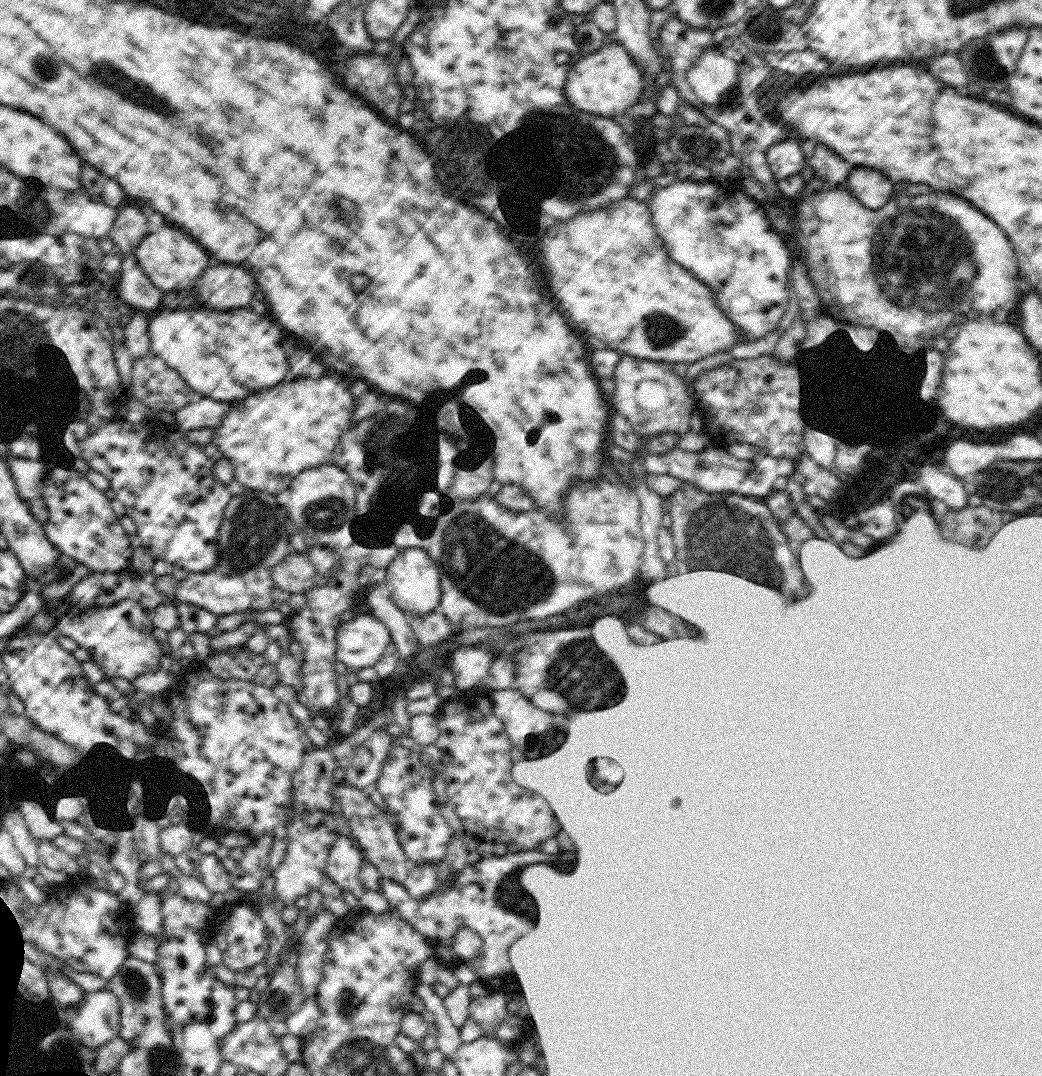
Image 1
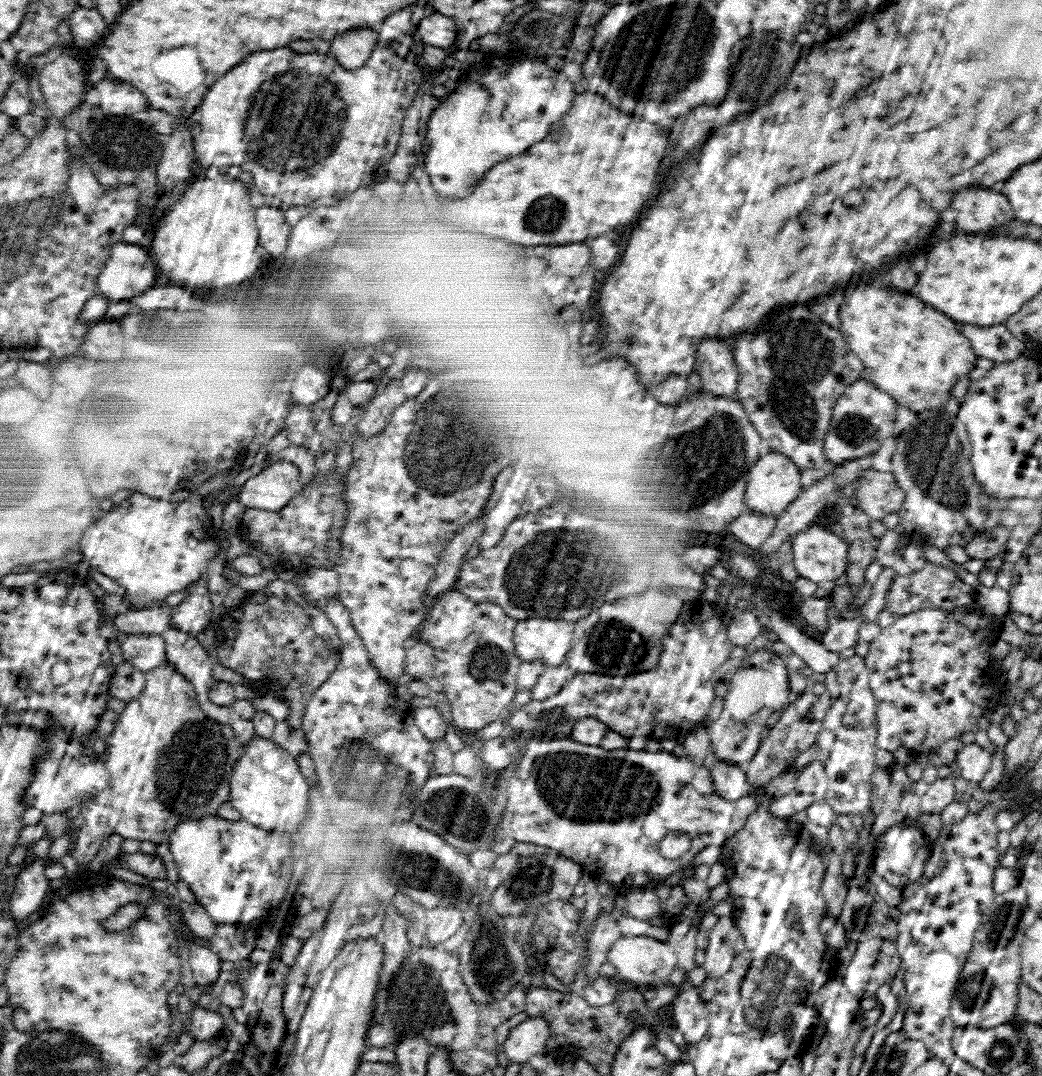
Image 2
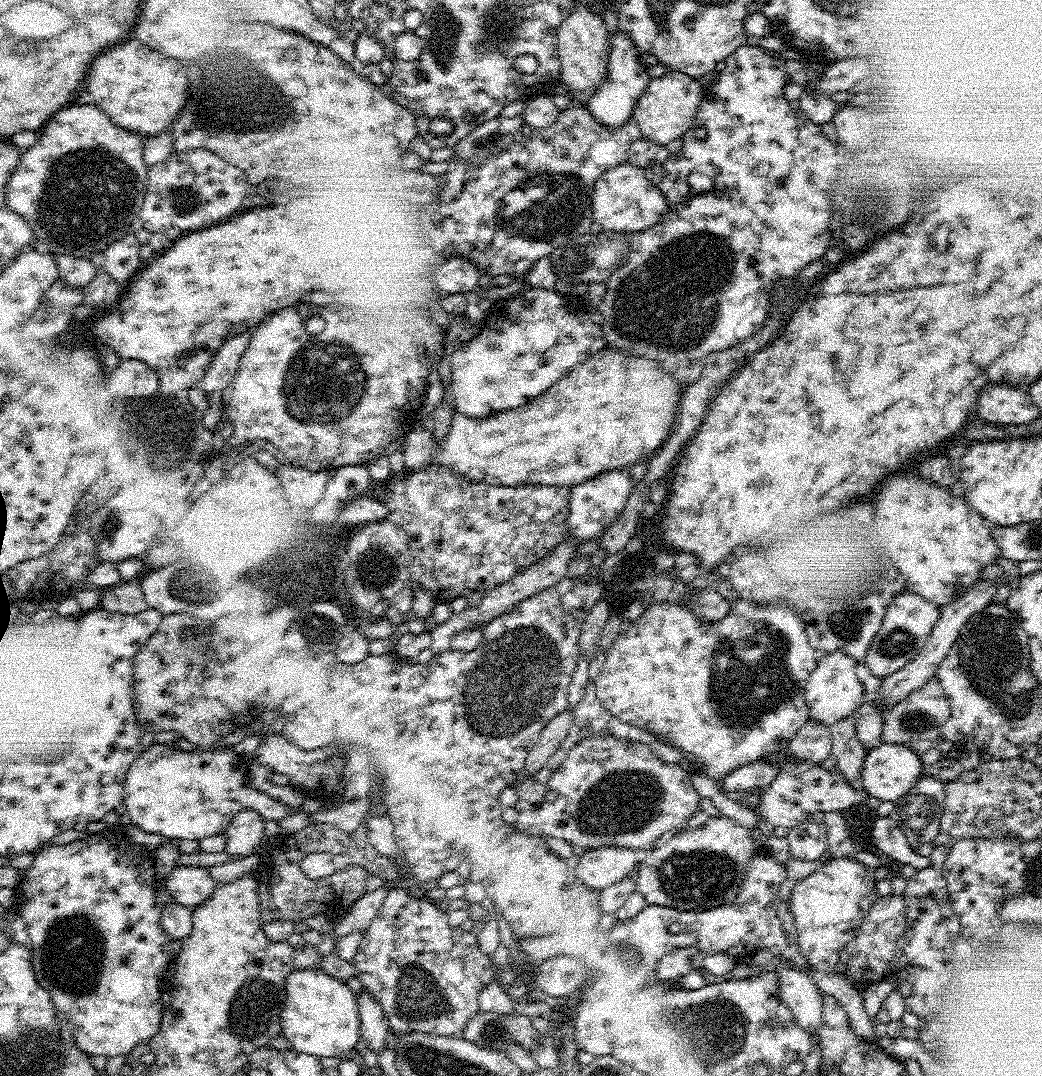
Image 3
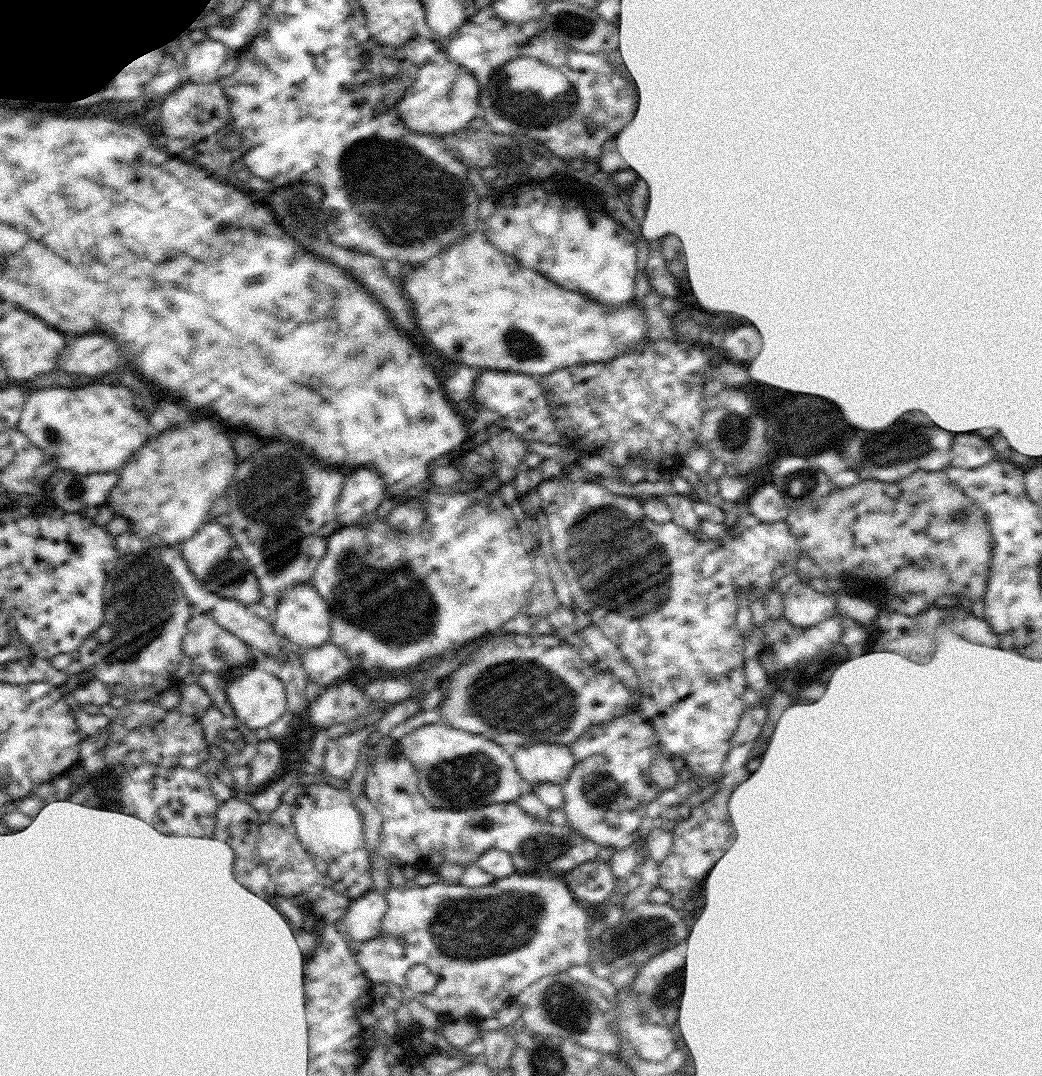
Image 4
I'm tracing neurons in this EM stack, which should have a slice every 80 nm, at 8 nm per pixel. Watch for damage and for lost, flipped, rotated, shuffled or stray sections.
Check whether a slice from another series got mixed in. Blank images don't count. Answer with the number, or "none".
none

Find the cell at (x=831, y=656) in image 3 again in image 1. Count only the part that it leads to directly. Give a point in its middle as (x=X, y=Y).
(x=414, y=582)

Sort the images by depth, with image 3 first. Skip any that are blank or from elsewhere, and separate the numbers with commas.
3, 4, 2, 1

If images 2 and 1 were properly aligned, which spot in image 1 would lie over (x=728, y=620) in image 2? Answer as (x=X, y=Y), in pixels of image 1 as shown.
(x=440, y=713)

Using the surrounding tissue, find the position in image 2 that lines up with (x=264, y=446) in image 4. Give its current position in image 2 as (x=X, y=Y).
(x=806, y=301)

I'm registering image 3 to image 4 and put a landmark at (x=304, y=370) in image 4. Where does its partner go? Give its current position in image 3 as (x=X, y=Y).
(x=797, y=455)

